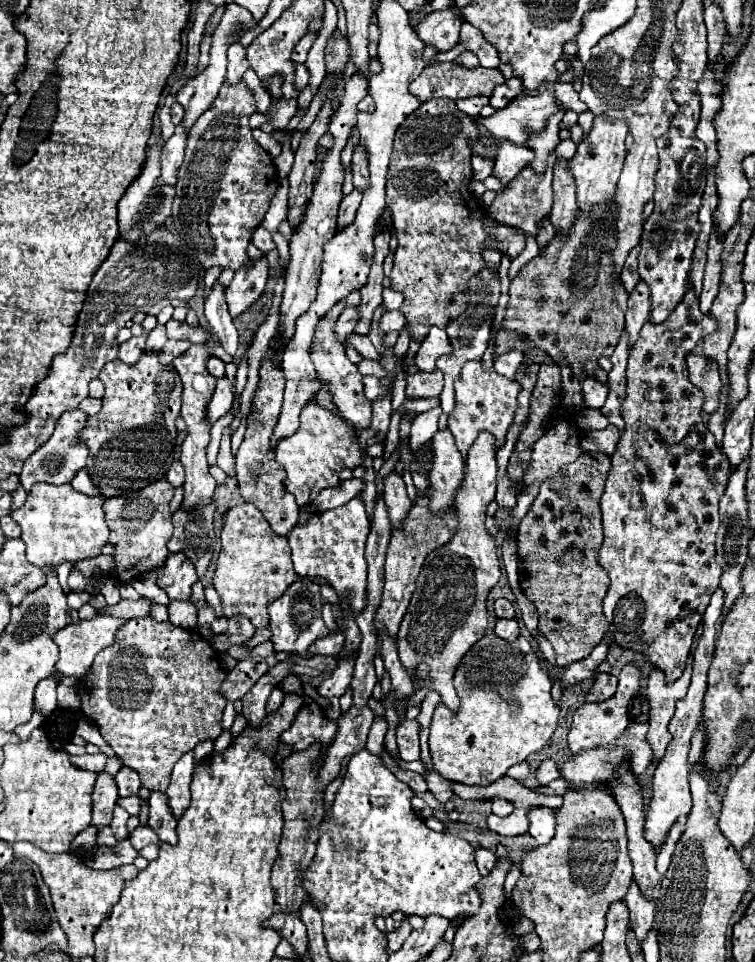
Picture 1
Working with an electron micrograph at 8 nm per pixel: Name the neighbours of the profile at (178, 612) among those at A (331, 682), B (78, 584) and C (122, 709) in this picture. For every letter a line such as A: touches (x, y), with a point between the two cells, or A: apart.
A: apart
B: apart
C: touches (179, 625)

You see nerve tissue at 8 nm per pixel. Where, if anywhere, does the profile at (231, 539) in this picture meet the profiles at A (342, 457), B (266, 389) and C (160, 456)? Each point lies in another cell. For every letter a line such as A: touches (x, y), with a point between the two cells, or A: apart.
A: apart
B: touches (265, 519)
C: apart

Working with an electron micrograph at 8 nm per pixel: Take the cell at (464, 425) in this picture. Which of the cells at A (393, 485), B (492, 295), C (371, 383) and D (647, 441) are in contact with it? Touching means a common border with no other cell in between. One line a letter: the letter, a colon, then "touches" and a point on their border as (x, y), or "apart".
A: apart
B: touches (457, 380)
C: apart
D: apart

